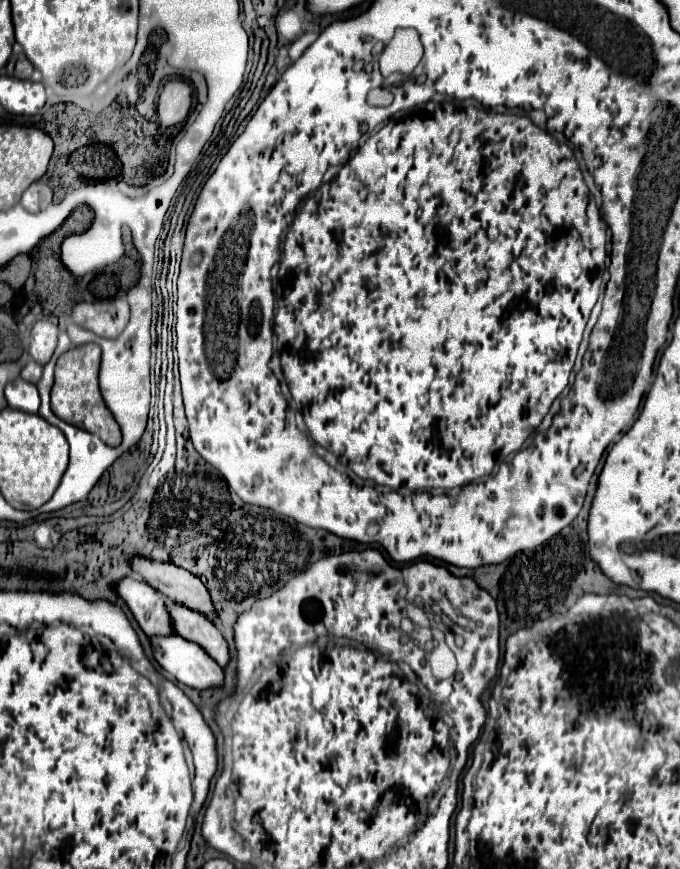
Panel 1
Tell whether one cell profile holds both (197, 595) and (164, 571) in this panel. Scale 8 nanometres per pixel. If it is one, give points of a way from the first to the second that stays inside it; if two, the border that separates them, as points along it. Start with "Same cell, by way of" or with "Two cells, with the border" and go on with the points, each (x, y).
Same cell, by way of (182, 581)

